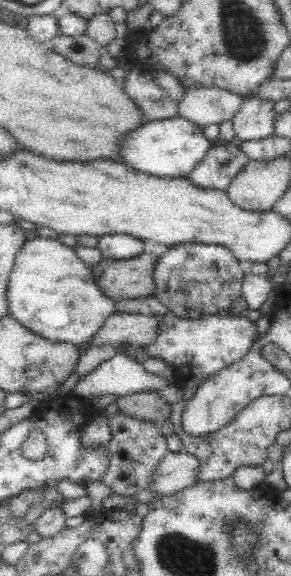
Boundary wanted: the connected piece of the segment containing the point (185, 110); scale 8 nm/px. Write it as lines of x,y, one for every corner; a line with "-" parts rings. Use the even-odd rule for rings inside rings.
193,86
184,91
185,97
178,103
176,115
200,127
232,120
244,99
218,87

